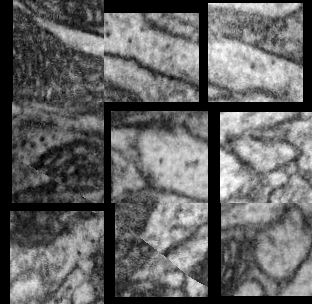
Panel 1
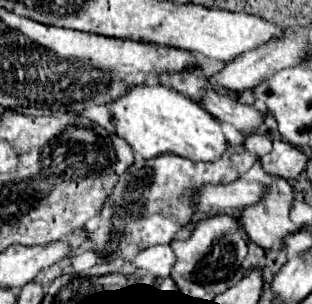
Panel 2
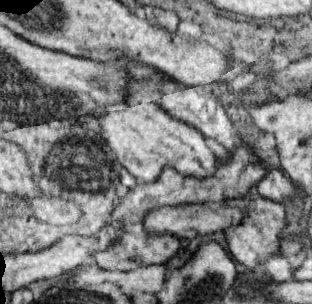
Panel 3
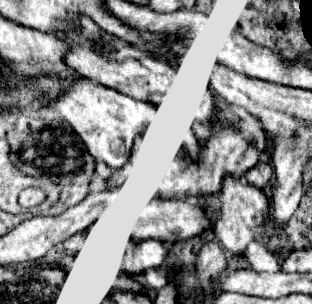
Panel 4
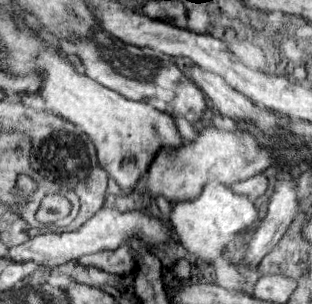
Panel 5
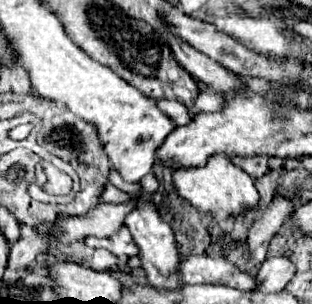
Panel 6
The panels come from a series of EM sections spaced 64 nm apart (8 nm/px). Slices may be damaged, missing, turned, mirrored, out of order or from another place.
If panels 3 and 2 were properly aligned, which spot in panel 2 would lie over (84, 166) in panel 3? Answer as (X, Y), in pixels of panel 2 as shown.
(84, 151)

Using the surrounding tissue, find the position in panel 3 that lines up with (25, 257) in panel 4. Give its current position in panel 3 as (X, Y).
(61, 270)

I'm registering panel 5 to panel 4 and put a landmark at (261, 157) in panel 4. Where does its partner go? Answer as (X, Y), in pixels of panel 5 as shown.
(258, 174)

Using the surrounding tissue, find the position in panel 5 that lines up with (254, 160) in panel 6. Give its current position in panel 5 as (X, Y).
(252, 174)

